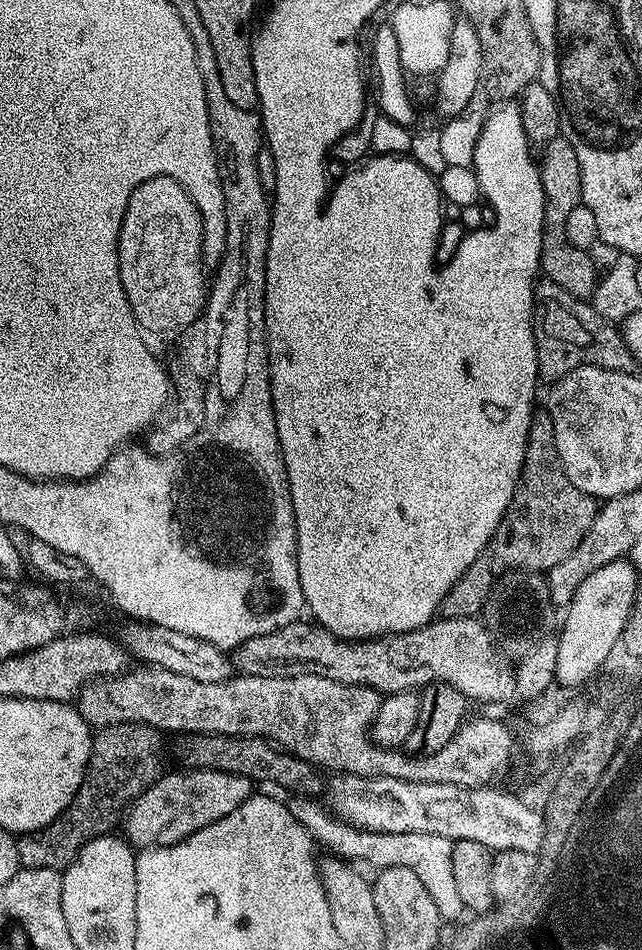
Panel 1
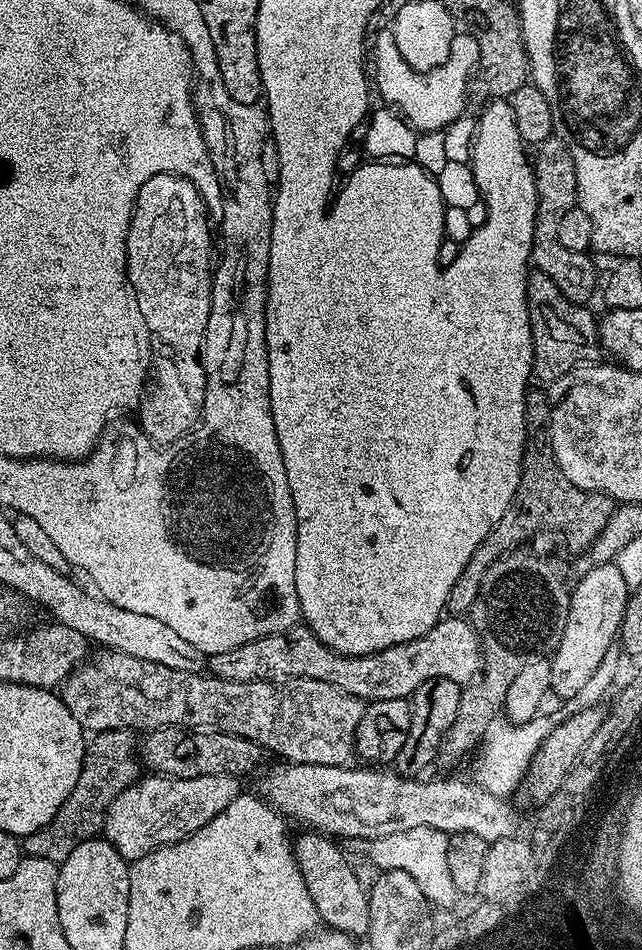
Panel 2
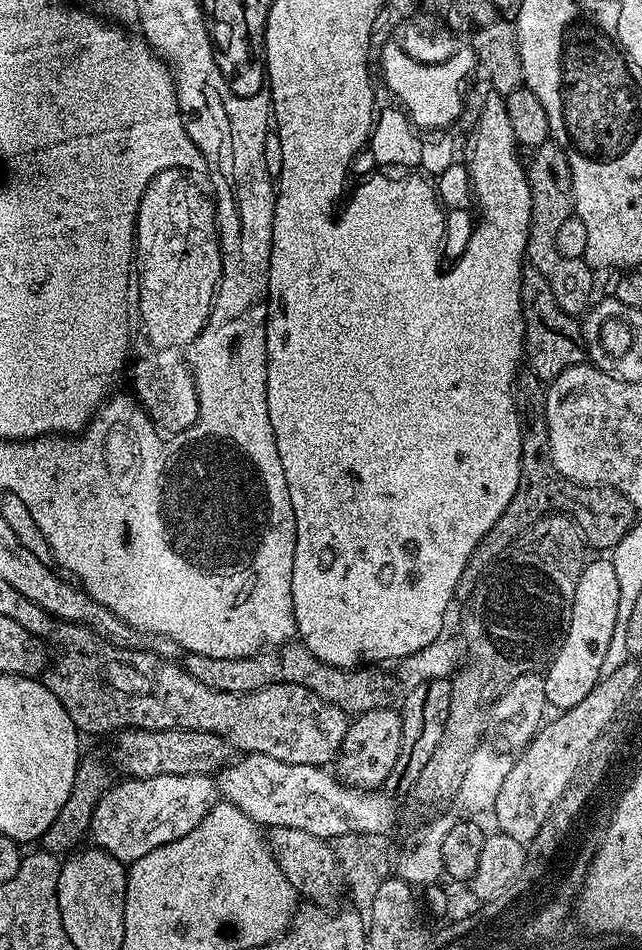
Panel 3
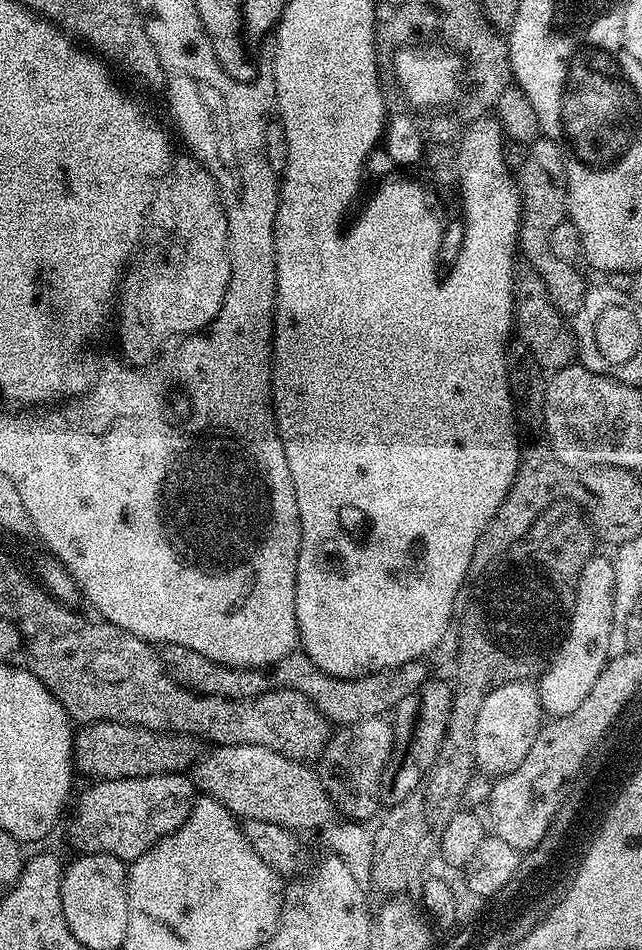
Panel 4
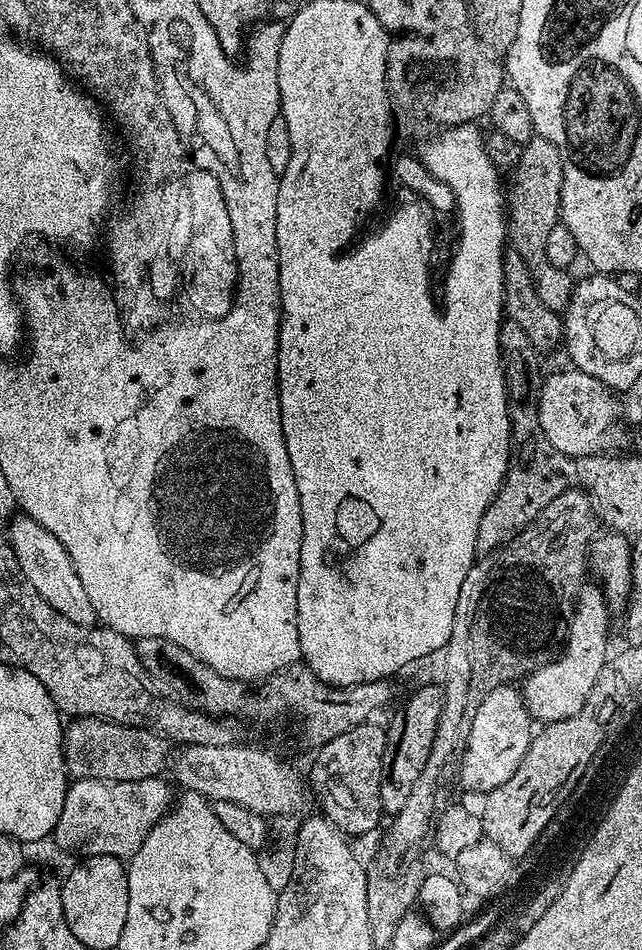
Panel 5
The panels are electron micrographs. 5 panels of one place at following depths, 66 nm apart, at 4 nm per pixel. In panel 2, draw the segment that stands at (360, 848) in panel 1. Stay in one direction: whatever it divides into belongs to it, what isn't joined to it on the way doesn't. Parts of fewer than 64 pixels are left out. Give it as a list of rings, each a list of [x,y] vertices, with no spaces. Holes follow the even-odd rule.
[[[428,826],[399,831],[397,834],[387,835],[386,838],[369,841],[370,860],[378,866],[379,871],[405,870],[418,882],[418,888],[422,890],[428,902],[441,910],[451,906],[459,894],[451,881],[450,870],[447,869],[448,838],[449,833]]]

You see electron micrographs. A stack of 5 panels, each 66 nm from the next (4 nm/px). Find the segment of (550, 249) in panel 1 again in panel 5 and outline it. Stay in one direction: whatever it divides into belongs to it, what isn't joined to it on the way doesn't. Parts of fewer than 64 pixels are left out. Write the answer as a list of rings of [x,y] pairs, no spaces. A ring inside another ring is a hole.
[[[535,135],[529,144],[523,145],[521,150],[521,158],[510,170],[509,178],[506,180],[506,240],[510,245],[511,251],[517,252],[522,258],[522,262],[530,270],[532,281],[534,282],[534,290],[538,290],[538,298],[542,298],[545,306],[550,306],[550,310],[554,310],[557,314],[563,313],[567,308],[572,290],[574,287],[573,277],[568,277],[569,273],[563,268],[555,268],[550,262],[550,258],[546,258],[546,238],[550,235],[550,230],[554,230],[554,226],[561,223],[560,218],[560,199],[562,198],[562,158],[558,154],[558,150],[554,146],[554,142],[550,142],[546,138]]]

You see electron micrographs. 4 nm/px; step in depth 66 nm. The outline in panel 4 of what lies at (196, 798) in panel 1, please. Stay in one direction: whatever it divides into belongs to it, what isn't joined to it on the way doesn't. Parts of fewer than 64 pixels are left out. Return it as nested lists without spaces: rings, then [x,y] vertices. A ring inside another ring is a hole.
[[[179,772],[157,776],[96,780],[76,800],[72,821],[68,824],[68,840],[80,854],[101,852],[131,862],[146,854],[163,836],[182,826],[198,795],[191,779]]]

